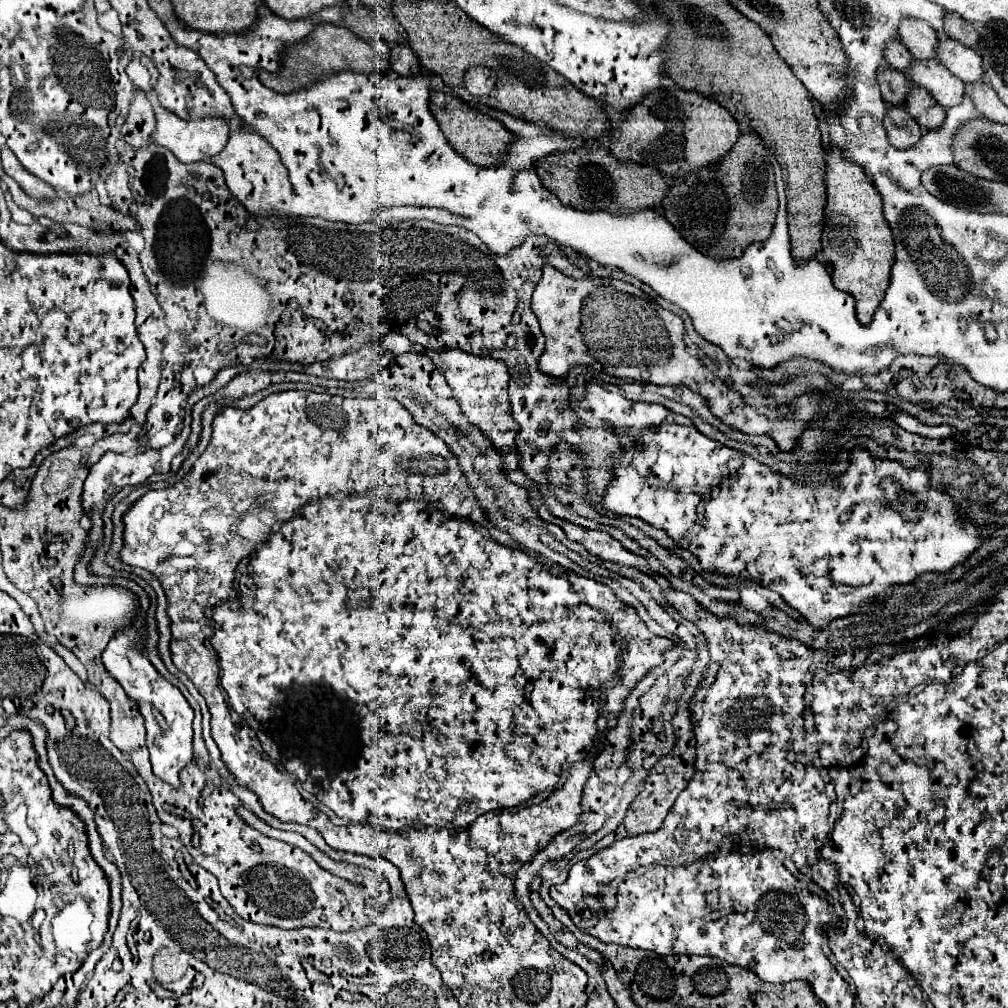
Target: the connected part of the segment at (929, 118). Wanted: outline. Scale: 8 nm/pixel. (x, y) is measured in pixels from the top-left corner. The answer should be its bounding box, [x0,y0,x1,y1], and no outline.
[905,88,945,130]

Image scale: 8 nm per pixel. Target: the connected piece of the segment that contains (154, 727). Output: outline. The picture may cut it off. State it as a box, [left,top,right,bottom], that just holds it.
[101,598,193,788]

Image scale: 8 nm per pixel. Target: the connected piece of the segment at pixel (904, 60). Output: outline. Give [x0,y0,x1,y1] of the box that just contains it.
[885,40,915,72]

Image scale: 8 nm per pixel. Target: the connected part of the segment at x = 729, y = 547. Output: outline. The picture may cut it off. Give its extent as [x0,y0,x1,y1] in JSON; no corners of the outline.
[581,382,993,628]

